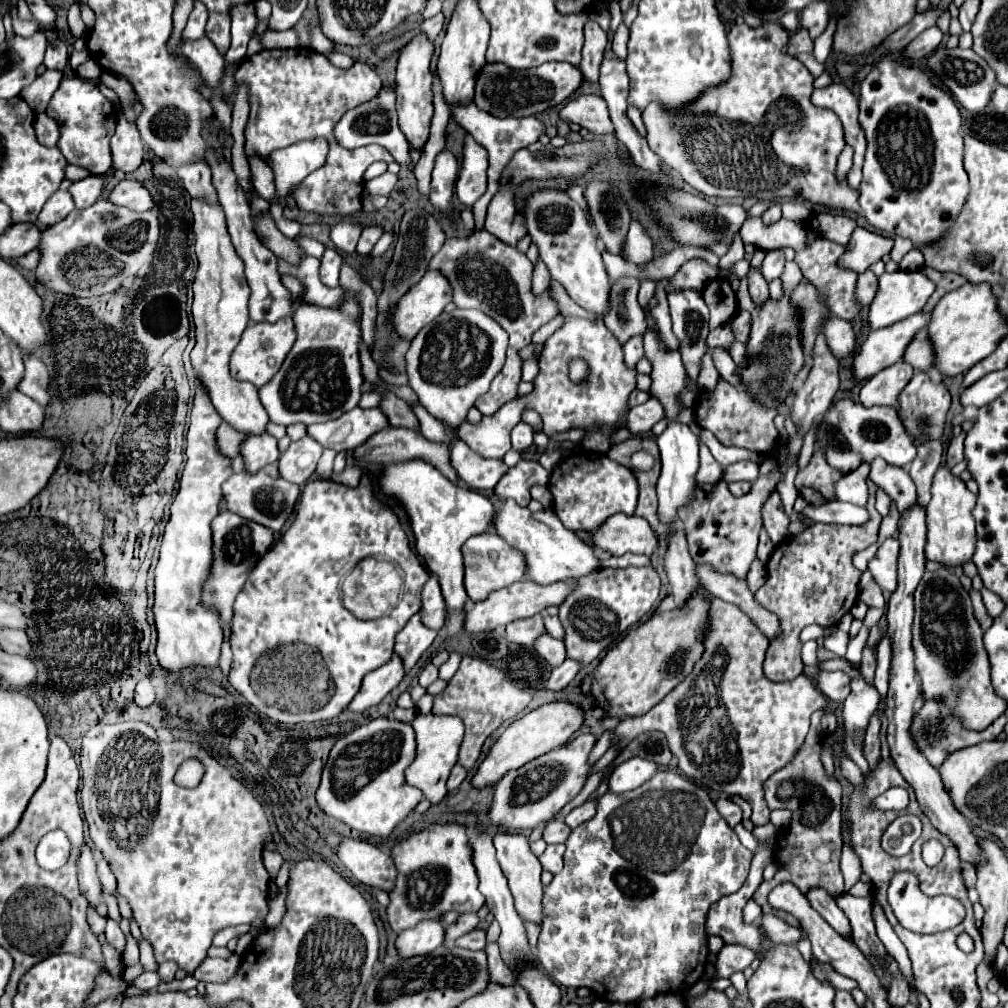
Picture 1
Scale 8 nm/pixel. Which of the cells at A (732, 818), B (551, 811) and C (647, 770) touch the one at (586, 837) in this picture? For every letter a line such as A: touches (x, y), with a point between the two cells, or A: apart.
A: touches (721, 815)
B: apart
C: touches (647, 781)

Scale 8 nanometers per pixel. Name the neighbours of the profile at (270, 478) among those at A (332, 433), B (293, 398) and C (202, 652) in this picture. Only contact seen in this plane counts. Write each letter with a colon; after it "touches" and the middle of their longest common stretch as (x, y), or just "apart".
A: apart
B: apart
C: touches (223, 483)

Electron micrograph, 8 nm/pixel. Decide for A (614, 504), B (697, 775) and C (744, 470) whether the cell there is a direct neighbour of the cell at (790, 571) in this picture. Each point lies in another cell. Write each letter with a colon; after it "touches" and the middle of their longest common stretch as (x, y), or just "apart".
A: apart
B: touches (770, 678)
C: apart

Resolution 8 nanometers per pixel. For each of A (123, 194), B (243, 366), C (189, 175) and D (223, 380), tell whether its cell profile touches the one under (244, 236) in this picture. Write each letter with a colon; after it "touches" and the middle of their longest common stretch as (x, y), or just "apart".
A: apart
B: touches (272, 322)
C: touches (213, 183)
D: touches (239, 258)

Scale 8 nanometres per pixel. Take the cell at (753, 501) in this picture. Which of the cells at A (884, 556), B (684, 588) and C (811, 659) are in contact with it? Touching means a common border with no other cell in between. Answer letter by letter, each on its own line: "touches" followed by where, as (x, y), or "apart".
A: apart
B: touches (687, 543)
C: apart

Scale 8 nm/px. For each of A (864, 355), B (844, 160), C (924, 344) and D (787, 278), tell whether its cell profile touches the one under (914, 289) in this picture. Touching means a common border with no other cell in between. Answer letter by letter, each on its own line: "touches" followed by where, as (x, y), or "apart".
A: touches (897, 321)
B: apart
C: apart
D: apart

